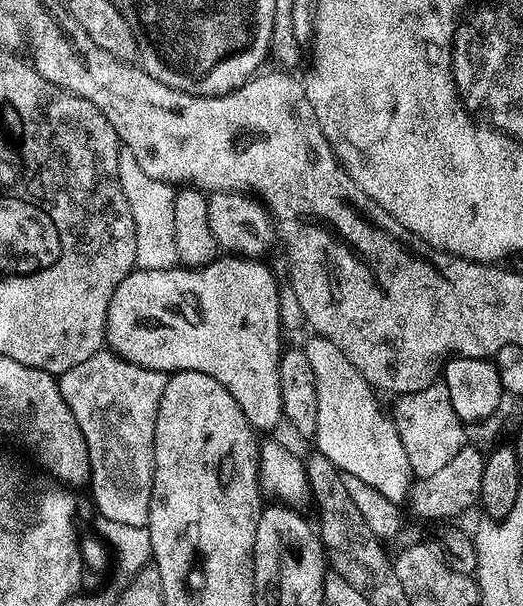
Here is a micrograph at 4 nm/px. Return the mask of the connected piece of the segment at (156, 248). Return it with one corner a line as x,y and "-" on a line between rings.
125,146
118,149
118,177
120,190
124,190
124,198
128,198
128,206
132,210
132,222
136,226
137,267
148,270
179,267
176,258
176,229
172,223
175,185
166,184
162,180
144,174
140,162
136,162
136,154

